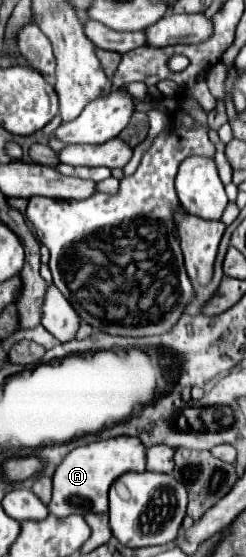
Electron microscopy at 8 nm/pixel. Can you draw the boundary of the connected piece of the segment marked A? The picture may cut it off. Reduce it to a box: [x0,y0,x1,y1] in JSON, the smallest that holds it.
[49,437,147,517]

